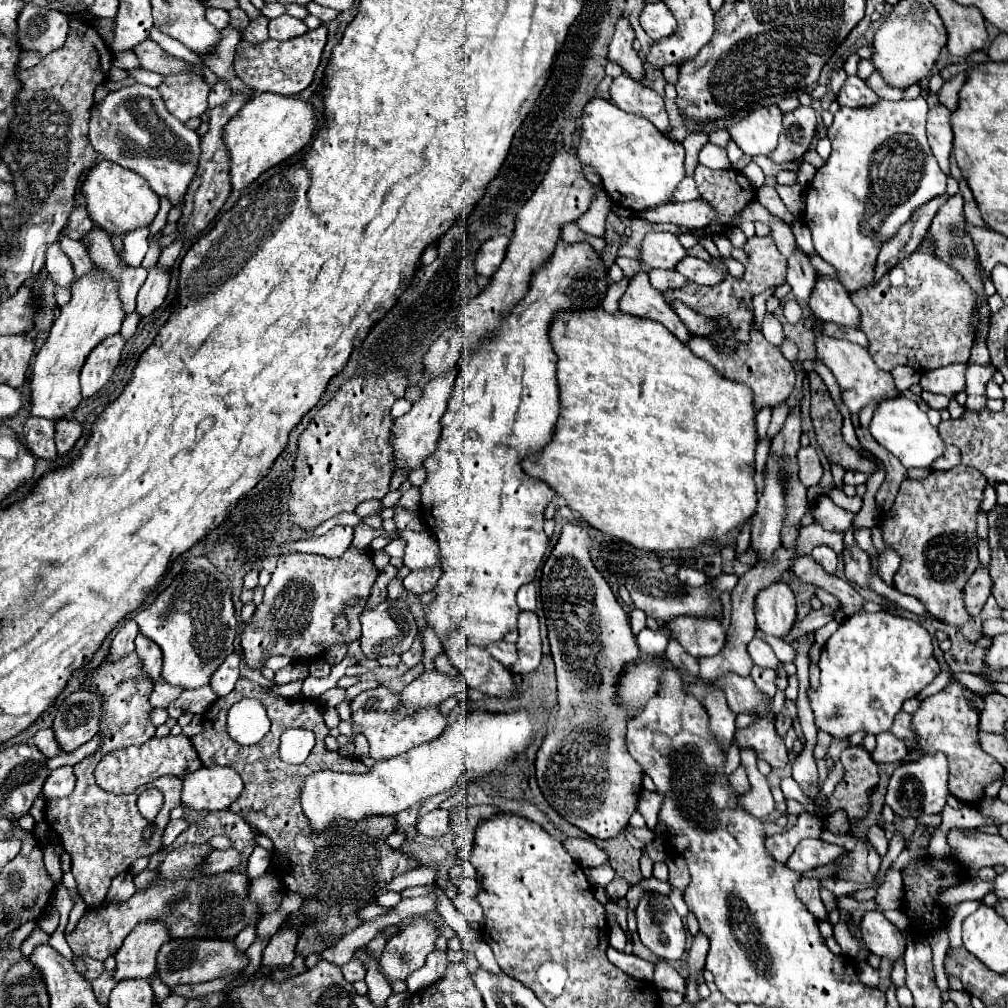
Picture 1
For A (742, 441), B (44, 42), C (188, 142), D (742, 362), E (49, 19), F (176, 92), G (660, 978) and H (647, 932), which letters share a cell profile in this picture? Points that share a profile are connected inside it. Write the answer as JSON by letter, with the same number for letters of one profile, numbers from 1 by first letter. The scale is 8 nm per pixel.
{"A":1,"B":2,"C":3,"D":4,"E":2,"F":5,"G":6,"H":7}

